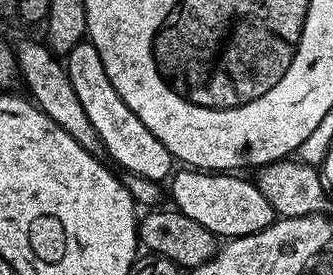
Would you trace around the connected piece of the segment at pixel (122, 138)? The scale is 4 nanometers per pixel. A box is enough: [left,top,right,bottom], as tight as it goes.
[64,41,176,184]

